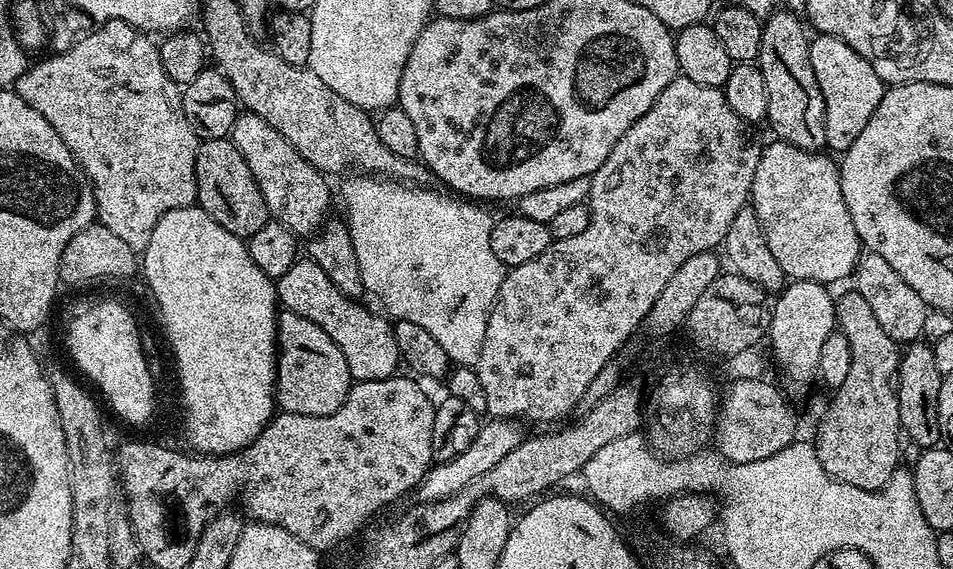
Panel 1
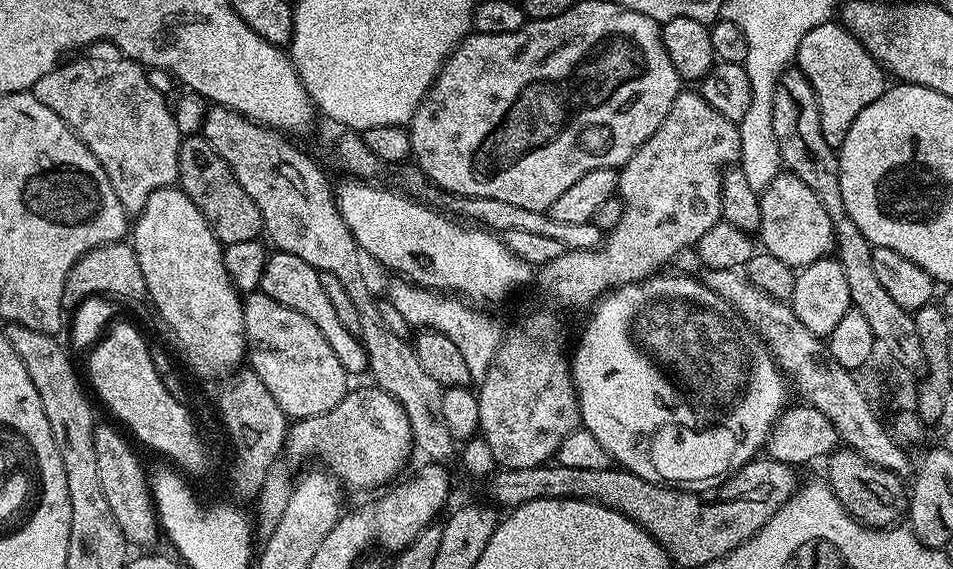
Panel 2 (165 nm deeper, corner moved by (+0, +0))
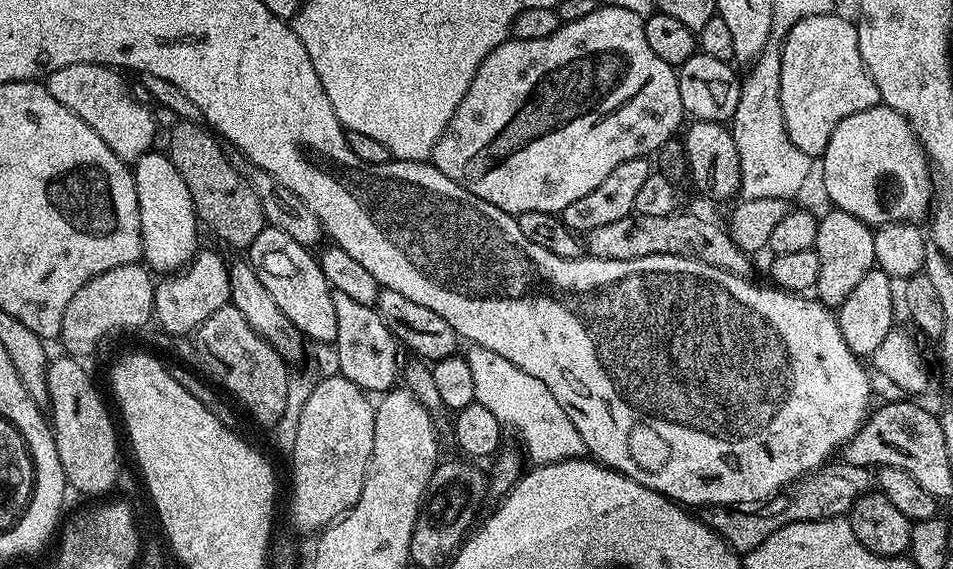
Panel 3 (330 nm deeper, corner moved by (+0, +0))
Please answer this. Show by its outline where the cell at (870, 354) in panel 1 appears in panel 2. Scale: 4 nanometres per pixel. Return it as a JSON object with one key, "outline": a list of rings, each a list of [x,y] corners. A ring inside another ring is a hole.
{"outline":[[[833,451],[827,457],[828,487],[836,495],[838,502],[842,502],[844,509],[861,524],[867,524],[870,528],[893,527],[899,521],[896,519],[905,515],[908,506],[905,481],[890,470],[882,470],[882,466],[874,466],[874,462],[868,462],[857,452],[843,451]]]}

